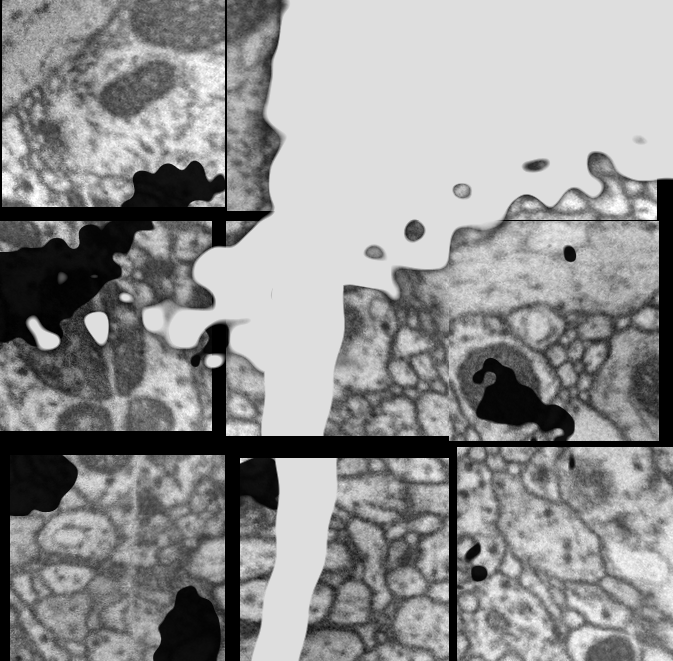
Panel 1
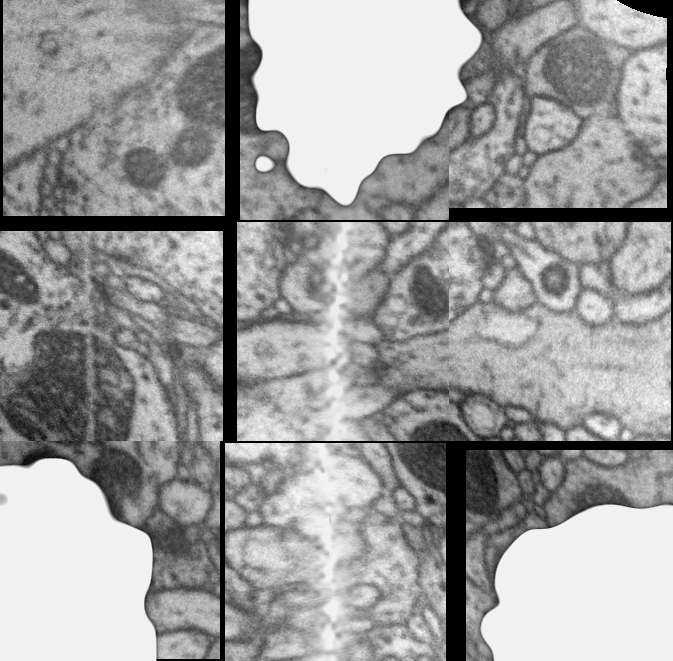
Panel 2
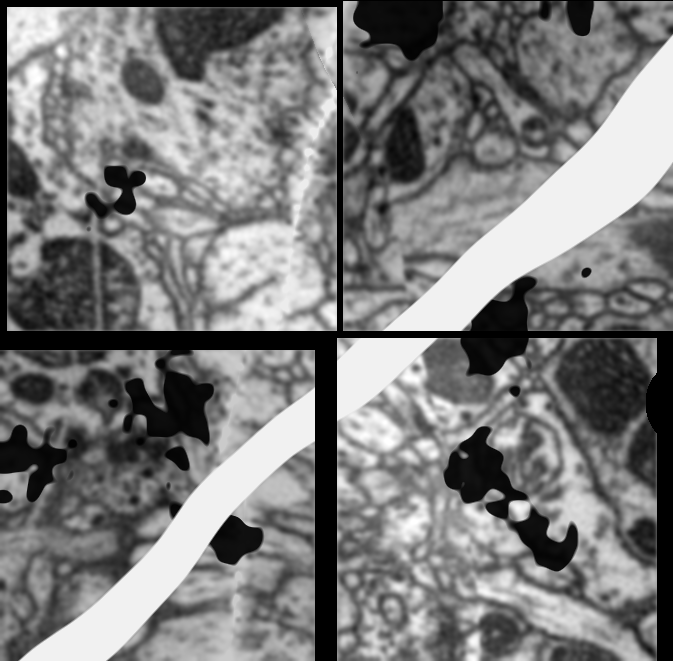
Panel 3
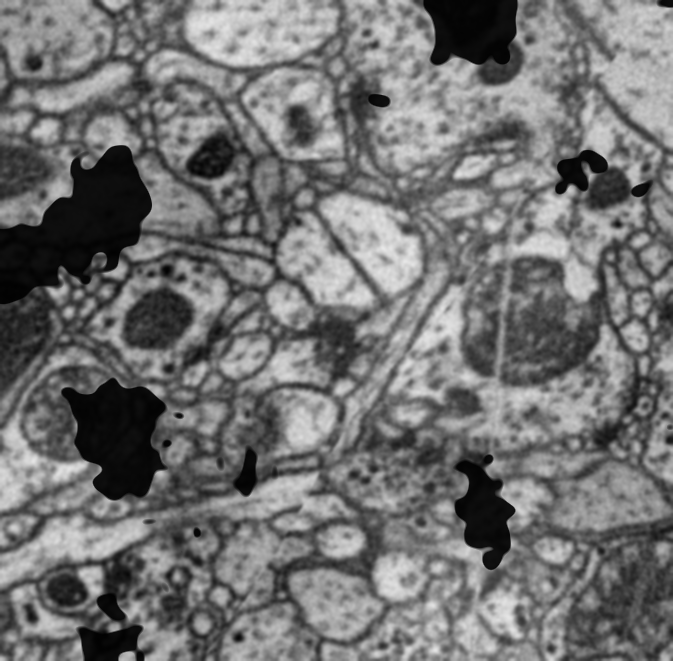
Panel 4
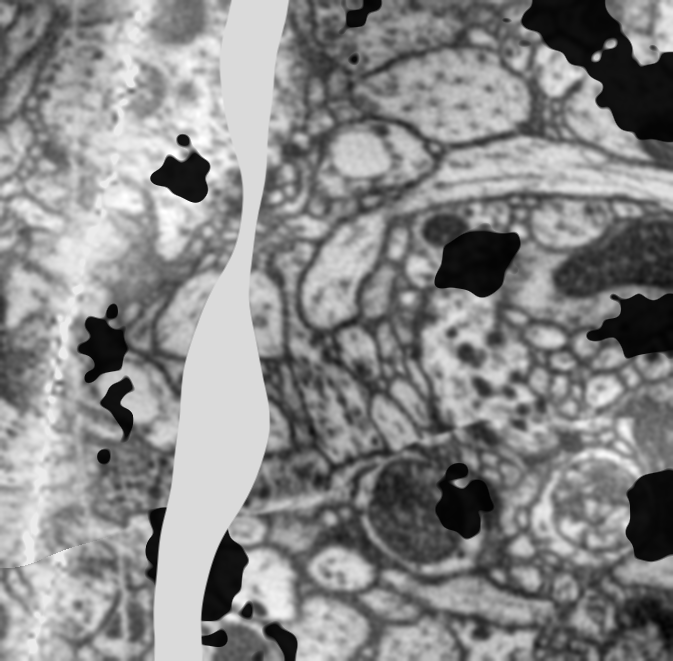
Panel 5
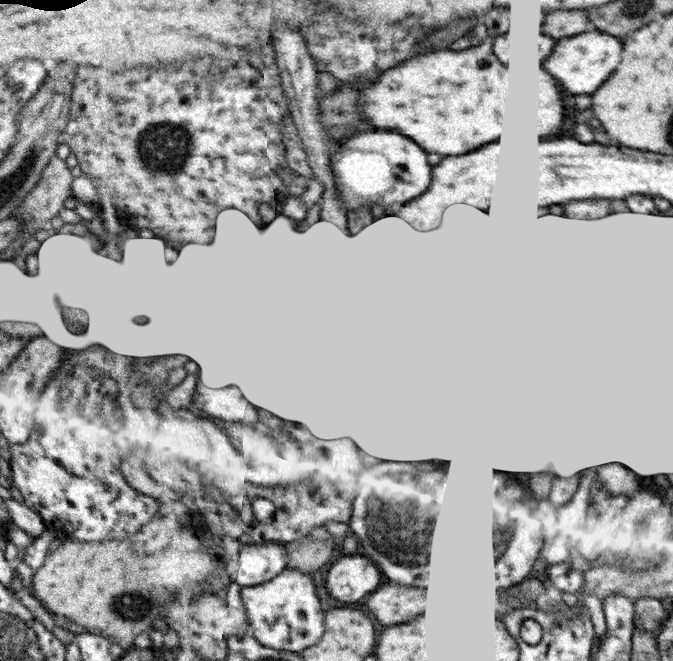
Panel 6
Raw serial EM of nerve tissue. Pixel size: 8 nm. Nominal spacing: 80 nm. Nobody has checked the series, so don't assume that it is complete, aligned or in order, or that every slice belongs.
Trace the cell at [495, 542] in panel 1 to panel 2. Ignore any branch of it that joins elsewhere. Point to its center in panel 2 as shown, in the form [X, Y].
[394, 564]

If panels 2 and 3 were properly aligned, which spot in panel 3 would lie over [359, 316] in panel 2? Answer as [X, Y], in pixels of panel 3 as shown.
[350, 208]

